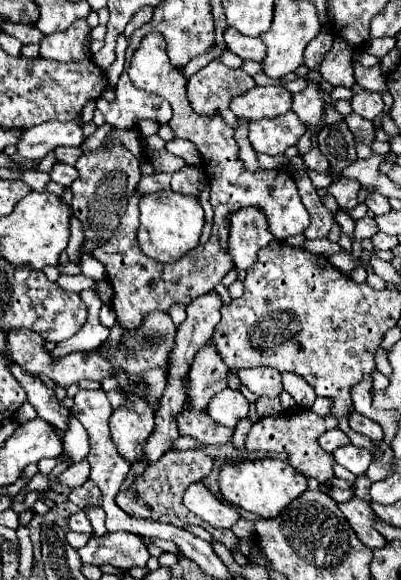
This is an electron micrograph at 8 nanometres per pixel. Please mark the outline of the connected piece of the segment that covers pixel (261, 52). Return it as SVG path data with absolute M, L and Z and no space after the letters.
M236 29L224 31L224 41L232 53L236 53L242 59L252 59L262 63L266 57L266 45L256 37L242 37Z

